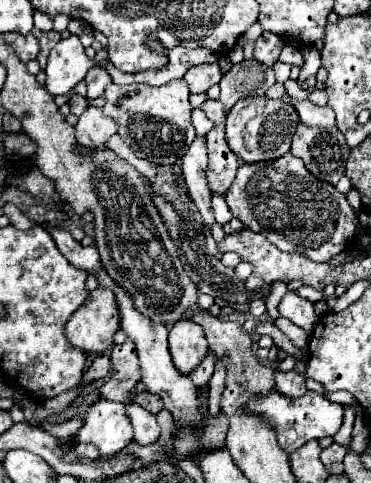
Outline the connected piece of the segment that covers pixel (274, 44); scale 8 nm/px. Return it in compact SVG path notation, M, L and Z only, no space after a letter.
M263 32L263 36L257 38L257 42L255 42L255 60L265 66L273 66L279 60L283 46L285 46L285 42L281 42L281 38L277 38L277 34Z

